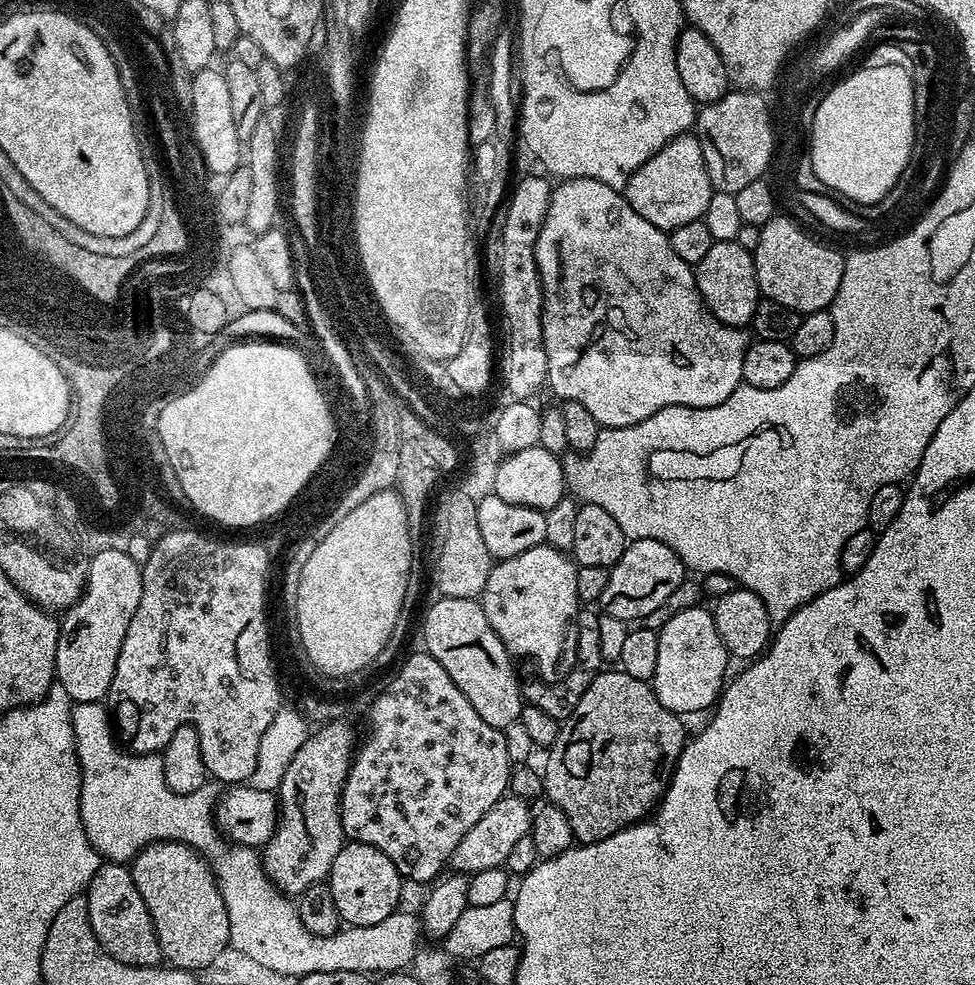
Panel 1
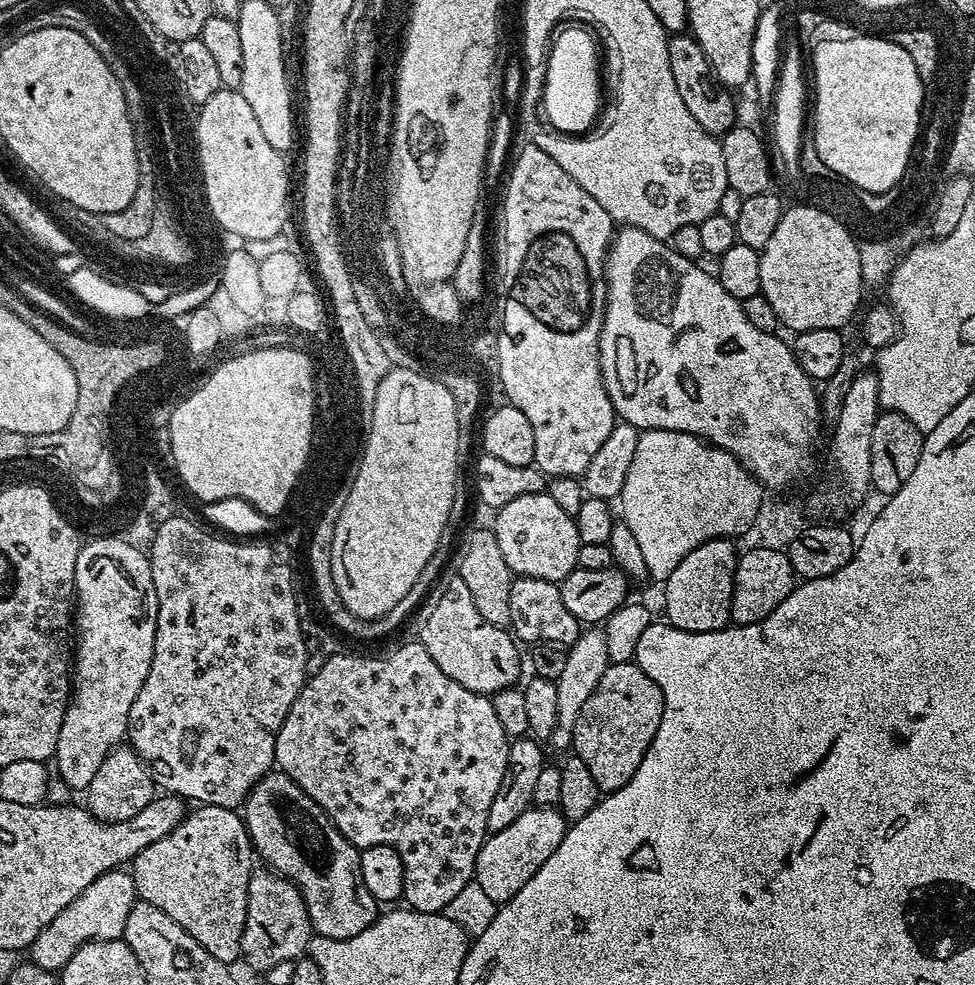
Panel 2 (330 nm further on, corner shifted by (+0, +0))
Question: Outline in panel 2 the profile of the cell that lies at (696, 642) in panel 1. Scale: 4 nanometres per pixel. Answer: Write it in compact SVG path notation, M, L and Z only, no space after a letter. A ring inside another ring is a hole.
M731 539L711 540L698 546L698 550L690 550L678 566L674 566L674 574L663 581L664 612L667 623L678 630L687 632L716 632L719 628L729 627L732 618L732 575L736 573L738 551Z

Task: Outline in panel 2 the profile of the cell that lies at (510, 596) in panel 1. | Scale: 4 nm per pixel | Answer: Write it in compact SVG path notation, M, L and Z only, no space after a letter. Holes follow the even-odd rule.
M547 491L526 494L523 498L514 498L514 502L506 502L506 506L495 513L494 531L498 547L502 549L502 558L506 558L506 566L510 566L516 576L559 582L577 568L581 543L575 519L562 510Z

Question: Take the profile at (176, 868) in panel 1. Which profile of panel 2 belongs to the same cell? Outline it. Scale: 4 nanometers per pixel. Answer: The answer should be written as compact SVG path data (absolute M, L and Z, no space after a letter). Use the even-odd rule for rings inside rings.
M209 804L193 809L166 838L158 838L132 859L132 881L139 899L170 914L202 950L231 965L241 959L254 849L239 811Z

